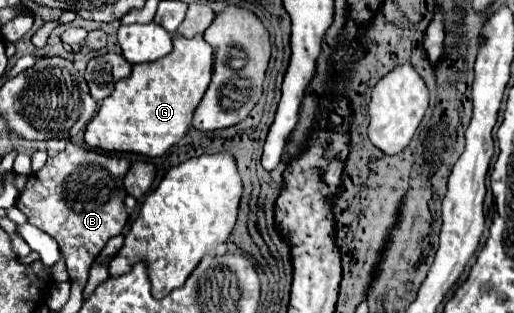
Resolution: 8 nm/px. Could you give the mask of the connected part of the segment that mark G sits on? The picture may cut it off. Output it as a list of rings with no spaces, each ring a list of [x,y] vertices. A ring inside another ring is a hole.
[[[173,34],[173,52],[163,56],[159,62],[153,64],[137,64],[129,78],[119,80],[115,90],[109,98],[103,100],[95,118],[87,124],[85,142],[91,148],[105,150],[105,152],[135,152],[143,156],[163,156],[173,144],[177,144],[191,126],[193,110],[197,108],[199,100],[203,98],[213,68],[213,46],[209,46],[203,34],[195,34],[193,38],[185,38],[181,34]]]

